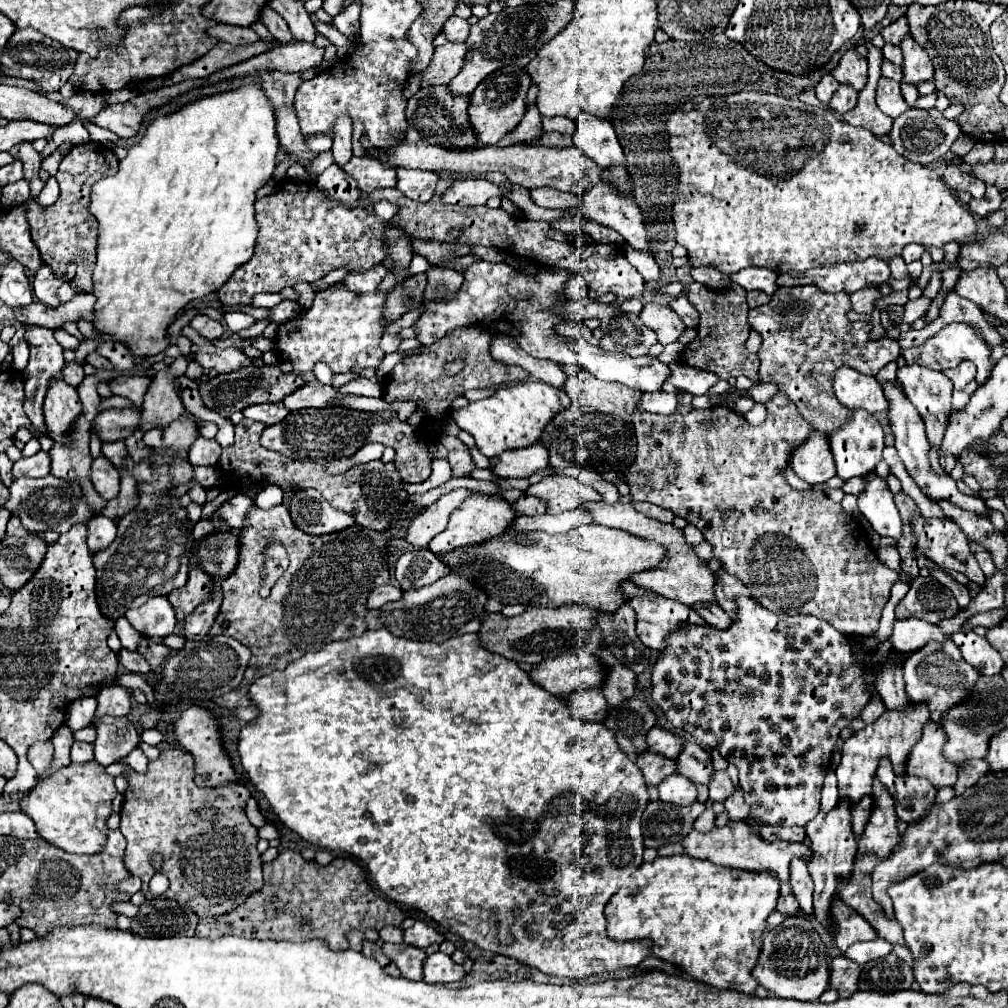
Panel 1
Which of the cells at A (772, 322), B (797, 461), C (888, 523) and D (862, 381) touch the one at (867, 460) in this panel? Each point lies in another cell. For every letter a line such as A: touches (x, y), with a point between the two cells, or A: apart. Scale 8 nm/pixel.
A: touches (840, 424)
B: touches (831, 454)
C: touches (867, 473)
D: touches (865, 410)

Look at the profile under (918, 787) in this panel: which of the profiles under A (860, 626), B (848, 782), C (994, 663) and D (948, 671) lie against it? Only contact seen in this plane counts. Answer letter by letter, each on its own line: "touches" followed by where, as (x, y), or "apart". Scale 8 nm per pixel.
A: apart
B: touches (891, 764)
C: apart
D: apart

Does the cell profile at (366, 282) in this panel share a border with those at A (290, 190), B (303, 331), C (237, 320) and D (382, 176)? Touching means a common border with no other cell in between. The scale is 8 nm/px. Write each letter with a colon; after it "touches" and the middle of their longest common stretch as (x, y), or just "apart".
A: touches (365, 269)
B: touches (353, 290)
C: apart
D: apart

